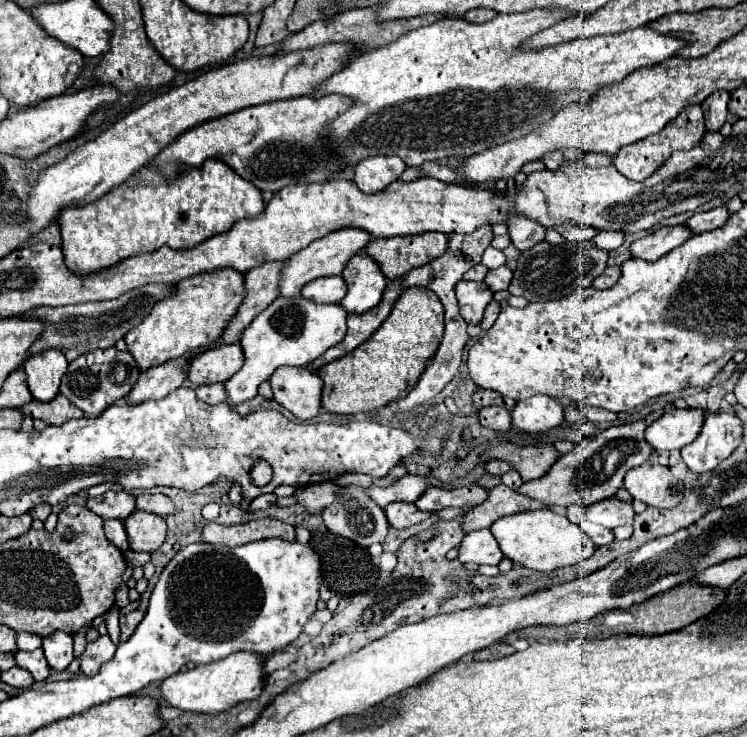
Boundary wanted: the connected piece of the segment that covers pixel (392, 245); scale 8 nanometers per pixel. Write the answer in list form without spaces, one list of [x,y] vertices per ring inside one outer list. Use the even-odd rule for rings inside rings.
[[[424,232],[416,236],[394,236],[394,238],[374,238],[366,244],[366,254],[376,258],[384,276],[396,280],[408,274],[412,268],[428,264],[446,250],[448,234]]]

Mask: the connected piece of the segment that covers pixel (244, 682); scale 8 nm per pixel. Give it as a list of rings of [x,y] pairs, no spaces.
[[[234,652],[222,660],[208,662],[208,664],[198,664],[186,672],[178,672],[170,678],[166,678],[160,684],[162,696],[166,702],[174,708],[188,710],[188,712],[222,712],[230,710],[232,706],[244,702],[244,700],[254,700],[260,696],[264,688],[266,676],[264,676],[264,660],[256,652]]]

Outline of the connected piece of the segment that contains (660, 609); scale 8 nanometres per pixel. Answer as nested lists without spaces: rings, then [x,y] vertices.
[[[696,582],[678,584],[678,588],[672,588],[668,592],[652,596],[650,600],[644,600],[642,604],[632,606],[630,614],[636,618],[636,622],[630,624],[630,628],[624,628],[624,632],[654,636],[654,634],[666,634],[666,632],[680,630],[680,628],[696,622],[698,618],[706,616],[708,612],[712,612],[718,604],[724,602],[724,598],[726,598],[726,592],[720,588],[712,588],[712,586],[704,586],[704,584],[696,584]]]

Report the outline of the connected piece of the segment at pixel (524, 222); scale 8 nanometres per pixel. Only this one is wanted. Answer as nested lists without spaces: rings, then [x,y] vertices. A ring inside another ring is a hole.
[[[514,216],[508,224],[508,234],[512,238],[512,244],[520,252],[524,252],[524,250],[530,250],[532,246],[536,246],[538,242],[544,240],[546,228],[540,226],[538,222],[534,222],[534,220],[530,220],[530,218]]]

